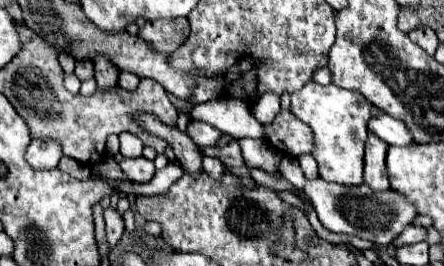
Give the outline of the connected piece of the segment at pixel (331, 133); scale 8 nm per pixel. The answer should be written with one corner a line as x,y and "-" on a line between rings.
308,82
302,90
292,94
292,114
314,130
314,152
320,176
328,182
358,186
364,182
364,144
368,138
368,120
372,104
358,92
338,88
334,84
320,86

